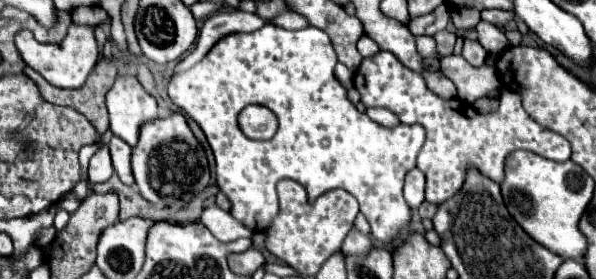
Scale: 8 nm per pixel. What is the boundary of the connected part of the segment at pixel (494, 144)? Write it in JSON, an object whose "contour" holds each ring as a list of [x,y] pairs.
{"contour":[[[380,51],[362,61],[354,75],[354,87],[366,107],[386,107],[398,115],[400,123],[420,123],[426,129],[426,141],[418,153],[416,167],[426,175],[426,201],[436,205],[458,193],[468,165],[474,165],[486,177],[502,183],[504,159],[516,149],[526,149],[552,161],[566,161],[570,157],[570,143],[562,135],[540,127],[522,107],[520,113],[480,115],[460,99],[440,99],[426,87],[420,73],[412,73],[388,51]]]}

